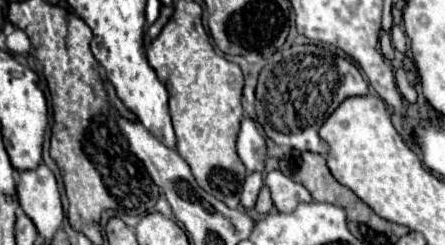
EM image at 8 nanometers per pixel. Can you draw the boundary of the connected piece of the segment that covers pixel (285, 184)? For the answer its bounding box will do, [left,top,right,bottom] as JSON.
[264,169,312,213]

